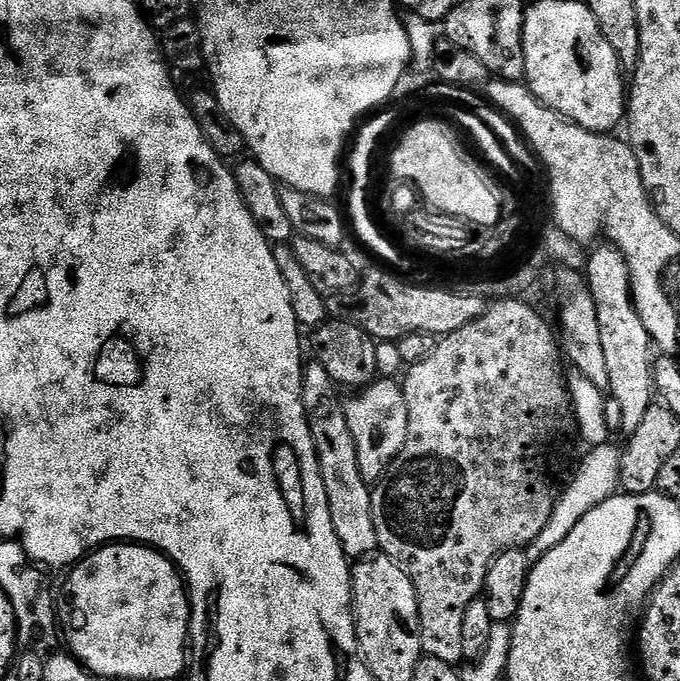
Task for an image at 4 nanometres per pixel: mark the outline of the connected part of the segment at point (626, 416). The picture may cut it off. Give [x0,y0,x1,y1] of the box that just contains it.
[586,243,654,434]

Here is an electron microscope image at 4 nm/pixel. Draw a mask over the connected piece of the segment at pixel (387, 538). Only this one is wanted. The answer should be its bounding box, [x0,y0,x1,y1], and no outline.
[372,298,574,665]

